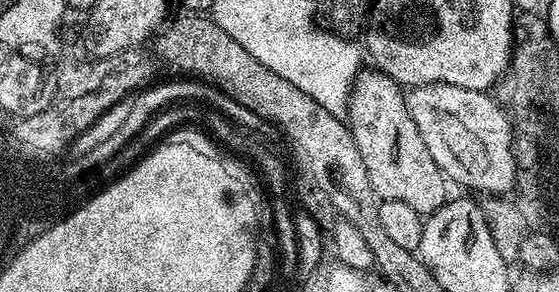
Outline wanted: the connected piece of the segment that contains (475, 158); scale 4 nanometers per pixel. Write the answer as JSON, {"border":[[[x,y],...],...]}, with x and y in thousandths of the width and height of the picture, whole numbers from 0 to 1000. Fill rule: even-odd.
{"border":[[[771,295],[741,305],[728,318],[730,387],[741,404],[741,432],[748,432],[748,459],[755,459],[755,486],[762,486],[762,514],[769,514],[769,541],[803,620],[818,616],[848,654],[864,661],[873,640],[902,634],[914,620],[914,538],[909,524],[909,428],[894,384],[868,342],[866,318],[830,308],[823,295]]]}

